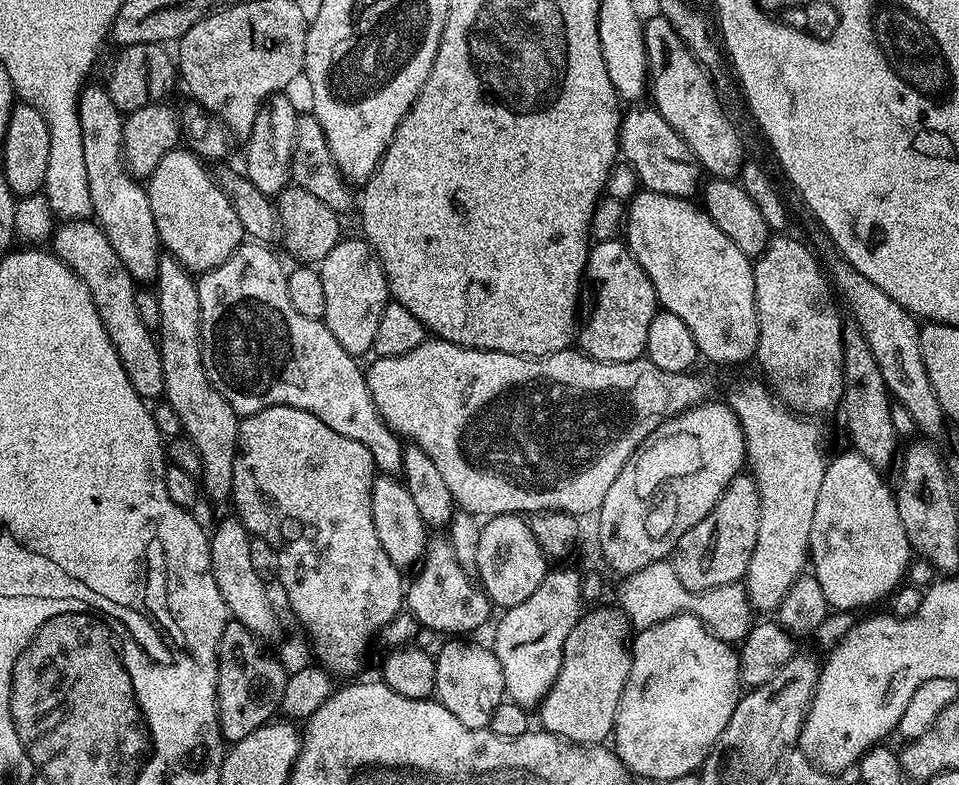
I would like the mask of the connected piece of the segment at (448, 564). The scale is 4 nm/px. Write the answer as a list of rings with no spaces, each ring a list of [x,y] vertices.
[[[429,539],[424,557],[415,572],[416,577],[409,579],[406,584],[406,611],[416,619],[421,629],[452,632],[448,634],[472,634],[468,632],[482,627],[488,619],[493,619],[492,601],[479,583],[460,565],[458,558],[454,558],[454,550],[447,539]]]

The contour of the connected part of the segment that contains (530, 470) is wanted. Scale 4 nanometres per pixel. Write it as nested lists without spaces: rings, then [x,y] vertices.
[[[426,338],[414,350],[401,356],[381,356],[373,359],[372,365],[367,365],[366,375],[368,389],[372,395],[378,414],[387,422],[388,427],[401,438],[407,438],[417,444],[430,458],[434,458],[435,468],[442,473],[442,479],[450,489],[450,494],[456,502],[457,509],[468,512],[477,518],[501,516],[502,514],[535,514],[538,512],[565,512],[577,518],[585,518],[599,513],[602,502],[606,502],[606,494],[618,474],[622,474],[622,466],[636,449],[644,443],[644,439],[664,421],[703,405],[708,392],[708,384],[688,372],[671,372],[658,370],[654,362],[647,358],[631,360],[630,362],[602,362],[585,356],[579,350],[571,347],[548,356],[515,356],[514,354],[486,352],[482,349],[464,348],[451,340]]]

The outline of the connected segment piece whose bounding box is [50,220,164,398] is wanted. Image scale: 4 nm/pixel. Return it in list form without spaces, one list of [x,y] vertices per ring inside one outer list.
[[[79,220],[61,223],[52,233],[50,248],[59,260],[66,262],[66,266],[70,266],[70,270],[82,278],[82,282],[86,282],[86,290],[90,290],[90,298],[94,298],[94,306],[98,306],[106,334],[110,334],[110,342],[114,342],[114,350],[118,350],[126,378],[130,378],[130,386],[134,386],[134,390],[138,390],[138,394],[145,398],[163,397],[164,374],[160,346],[154,332],[146,328],[138,314],[135,301],[137,281],[133,280],[126,266],[122,266],[122,258],[114,254],[114,246],[110,246],[99,224]]]

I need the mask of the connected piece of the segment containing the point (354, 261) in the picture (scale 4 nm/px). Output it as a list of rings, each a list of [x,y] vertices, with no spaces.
[[[342,238],[334,246],[334,250],[330,250],[330,254],[326,254],[326,258],[319,261],[318,271],[322,278],[322,291],[326,294],[326,310],[322,317],[324,324],[330,330],[330,334],[338,338],[338,346],[342,346],[346,354],[363,358],[367,352],[373,351],[372,343],[374,334],[378,334],[378,322],[382,322],[382,310],[390,303],[388,279],[380,265],[380,259],[376,257],[367,240]]]

